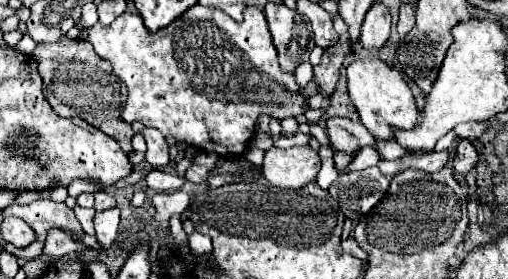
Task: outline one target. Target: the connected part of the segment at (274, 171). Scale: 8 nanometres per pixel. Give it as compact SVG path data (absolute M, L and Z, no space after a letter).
M309 145L291 149L271 147L269 151L265 151L261 171L263 177L275 187L299 189L315 181L319 167L321 167L319 155Z

